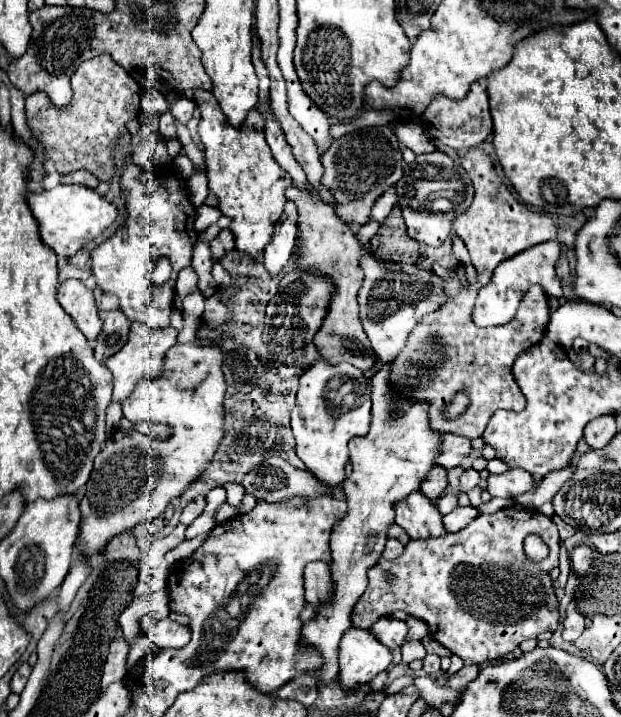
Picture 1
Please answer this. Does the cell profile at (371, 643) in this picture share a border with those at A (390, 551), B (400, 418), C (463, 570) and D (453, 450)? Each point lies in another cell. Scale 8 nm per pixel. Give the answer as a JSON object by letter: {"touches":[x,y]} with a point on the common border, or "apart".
{"A":"apart","B":{"touches":[337,651]},"C":{"touches":[360,627]},"D":"apart"}

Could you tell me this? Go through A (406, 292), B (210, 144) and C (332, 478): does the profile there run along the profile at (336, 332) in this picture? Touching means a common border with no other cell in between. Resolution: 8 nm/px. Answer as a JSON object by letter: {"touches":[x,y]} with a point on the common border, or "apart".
{"A":{"touches":[358,307]},"B":{"touches":[285,190]},"C":{"touches":[342,361]}}

